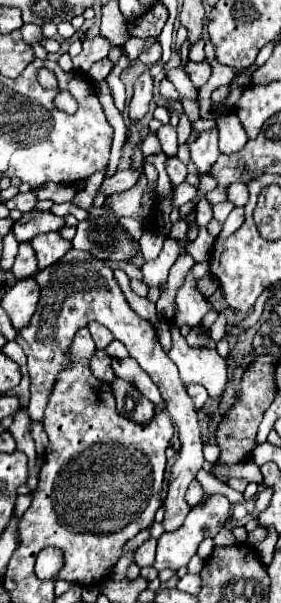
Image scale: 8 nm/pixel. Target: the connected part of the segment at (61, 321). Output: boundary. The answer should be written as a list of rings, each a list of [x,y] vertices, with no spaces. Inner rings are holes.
[[[86,259],[84,261],[58,261],[42,271],[38,271],[38,275],[34,275],[34,279],[40,285],[38,309],[36,309],[30,325],[24,327],[24,331],[20,331],[16,337],[16,343],[22,347],[22,351],[28,357],[28,373],[32,379],[32,383],[30,383],[32,395],[30,395],[30,403],[26,407],[30,417],[34,421],[42,421],[44,407],[46,407],[48,395],[52,391],[52,383],[56,381],[56,373],[60,369],[64,369],[64,365],[68,363],[64,353],[68,351],[68,345],[72,343],[74,333],[80,327],[88,325],[90,321],[98,321],[98,323],[106,325],[110,329],[110,333],[114,335],[114,339],[118,339],[126,345],[130,357],[136,359],[140,363],[140,367],[150,375],[150,379],[158,385],[158,389],[164,397],[164,403],[166,403],[166,411],[178,429],[182,447],[178,451],[178,457],[176,457],[170,477],[168,477],[168,493],[164,499],[166,515],[162,521],[162,527],[166,531],[176,531],[184,523],[184,519],[190,511],[190,505],[184,501],[184,493],[204,463],[198,415],[196,415],[192,399],[186,393],[186,387],[182,385],[182,381],[178,377],[176,365],[162,351],[162,347],[156,339],[154,327],[148,321],[140,319],[130,309],[118,281],[112,275],[112,269],[106,267],[102,261],[86,261]]]

